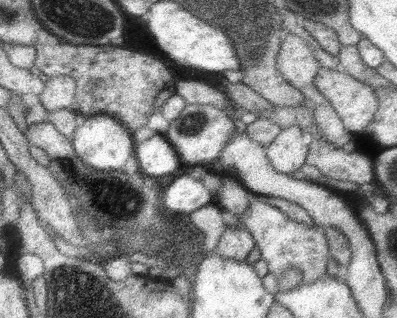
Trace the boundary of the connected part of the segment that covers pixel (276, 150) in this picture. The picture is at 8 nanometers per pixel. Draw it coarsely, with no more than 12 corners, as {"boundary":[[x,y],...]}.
{"boundary":[[299,126],[283,132],[267,146],[277,172],[289,176],[305,164]]}

